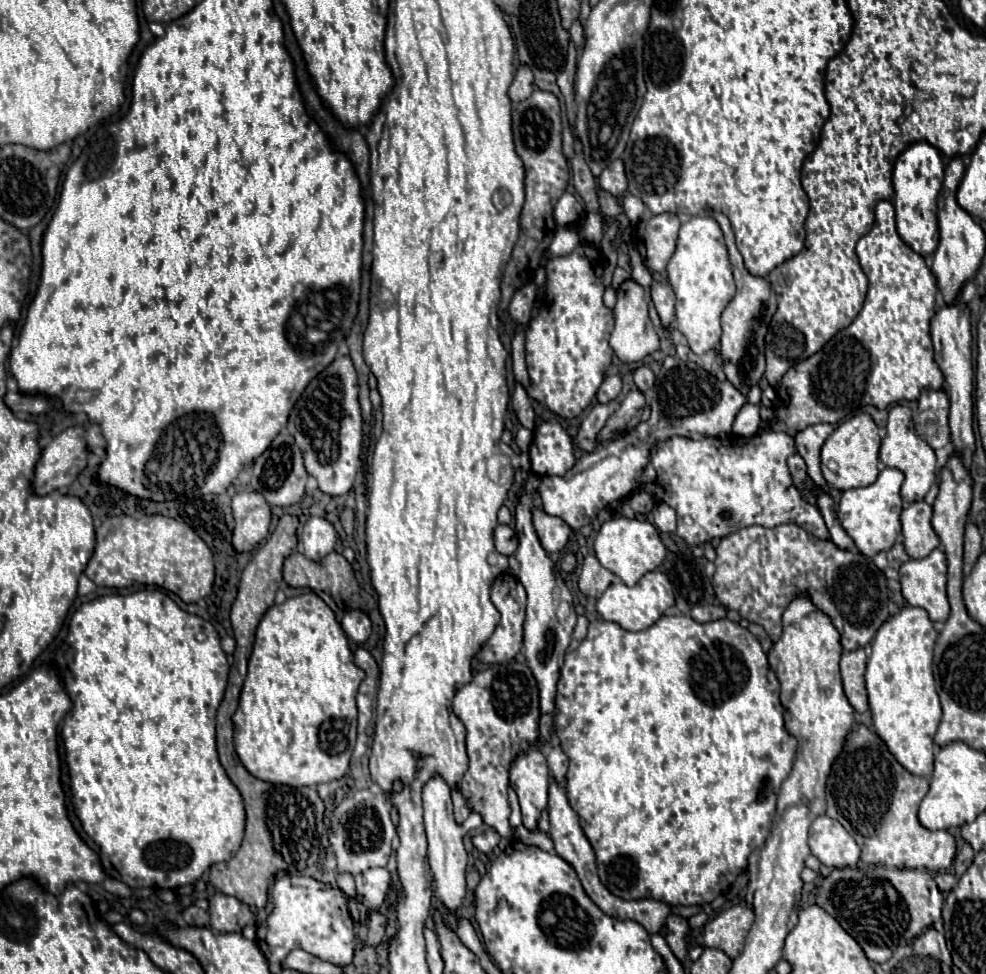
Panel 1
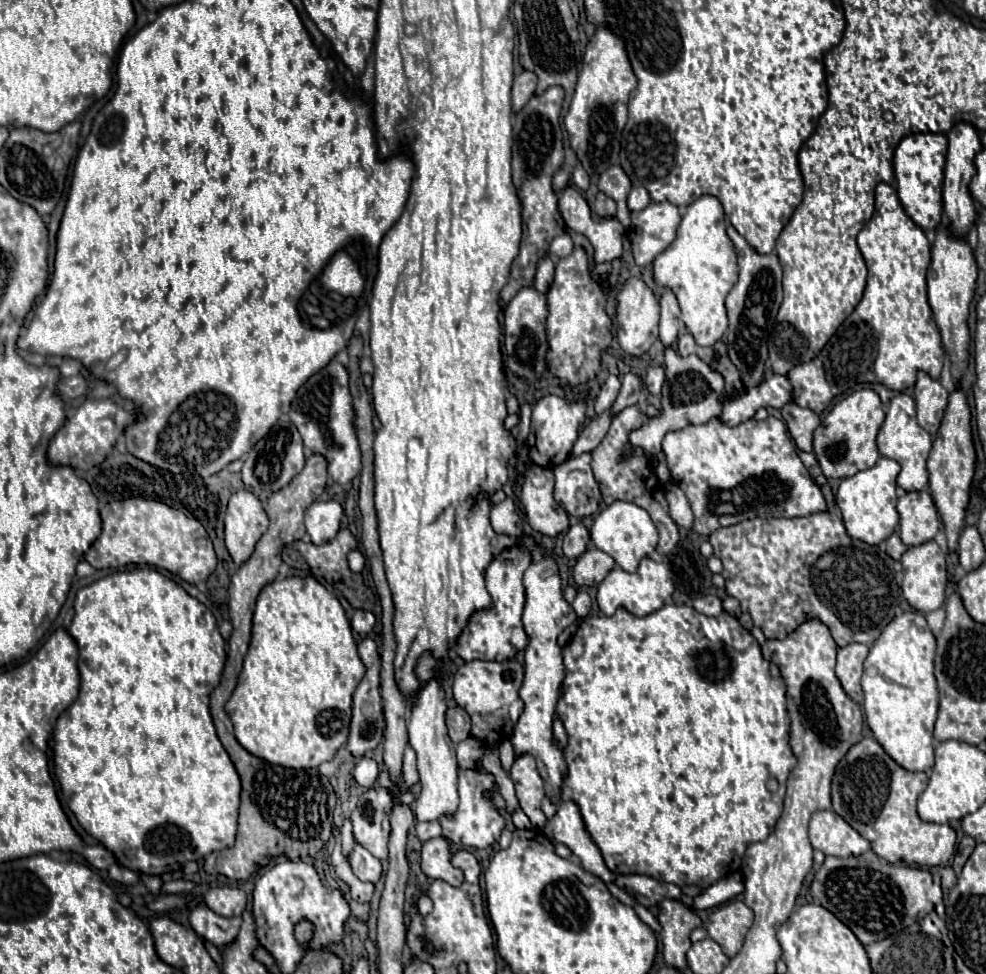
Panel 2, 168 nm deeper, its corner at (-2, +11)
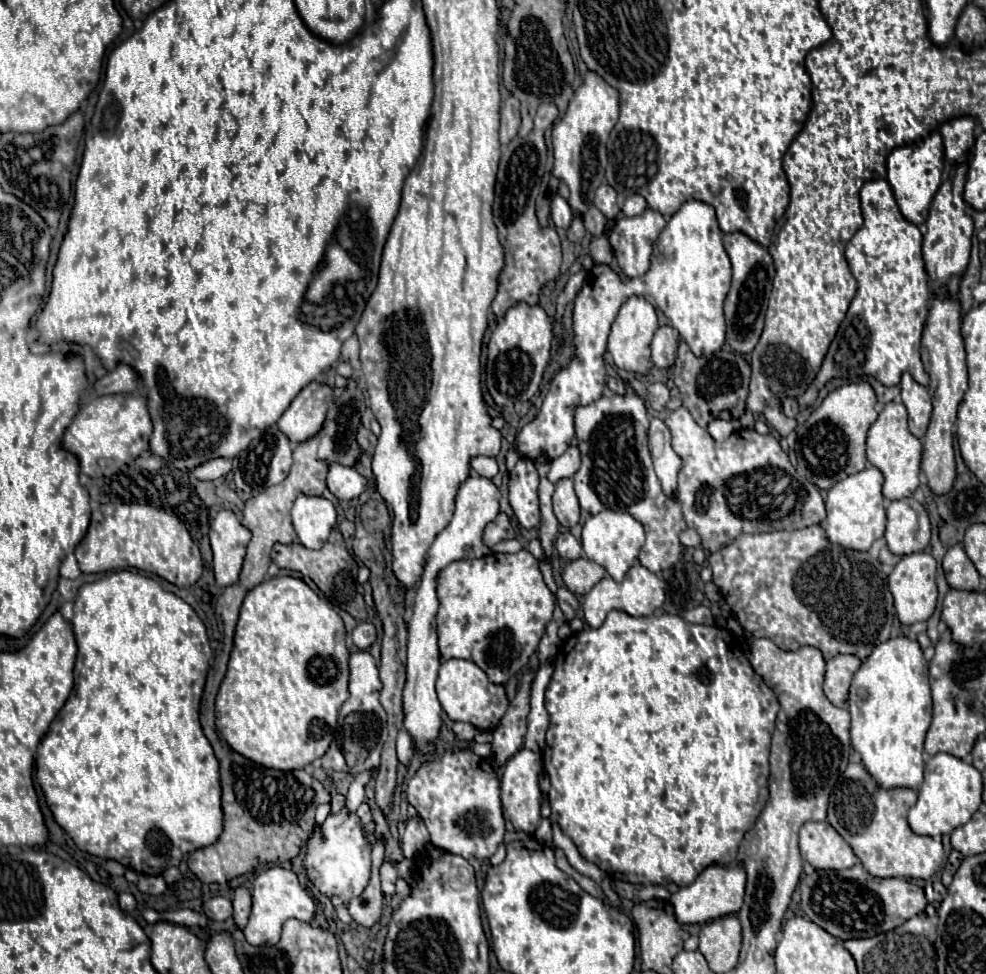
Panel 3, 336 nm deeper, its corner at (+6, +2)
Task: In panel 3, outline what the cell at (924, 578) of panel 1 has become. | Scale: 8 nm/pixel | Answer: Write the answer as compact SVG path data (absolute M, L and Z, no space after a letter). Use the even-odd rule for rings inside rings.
M915 552L903 556L893 572L889 574L889 590L895 598L895 610L901 624L915 624L925 622L935 612L937 604L937 584L935 584L935 558L927 552Z

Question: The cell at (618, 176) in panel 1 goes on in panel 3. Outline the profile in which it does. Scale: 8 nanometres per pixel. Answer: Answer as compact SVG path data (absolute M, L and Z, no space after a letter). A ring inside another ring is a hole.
M601 184L595 192L595 202L593 202L605 216L607 220L615 220L619 216L619 204L617 204L617 192L609 184Z

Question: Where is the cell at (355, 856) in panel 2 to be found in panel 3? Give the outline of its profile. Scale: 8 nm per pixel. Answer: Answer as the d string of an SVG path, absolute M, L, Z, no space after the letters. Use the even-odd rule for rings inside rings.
M345 808L335 814L327 816L321 828L315 828L313 838L307 842L307 856L305 856L305 868L309 874L309 880L319 888L321 894L333 896L337 894L345 904L359 896L365 886L369 884L371 876L371 846L375 838L363 836L363 828L355 814L347 814Z

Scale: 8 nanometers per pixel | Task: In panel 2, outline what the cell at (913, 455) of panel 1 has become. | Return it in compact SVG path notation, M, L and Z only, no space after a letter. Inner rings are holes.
M899 393L891 399L889 403L889 409L887 409L887 417L879 429L879 435L877 435L877 447L879 447L879 453L883 457L889 457L889 459L895 459L899 465L901 465L901 471L897 475L897 485L905 491L919 491L919 489L925 489L927 487L927 457L929 457L929 451L931 451L931 435L919 427L917 419L915 419L915 399L905 395L905 393Z

